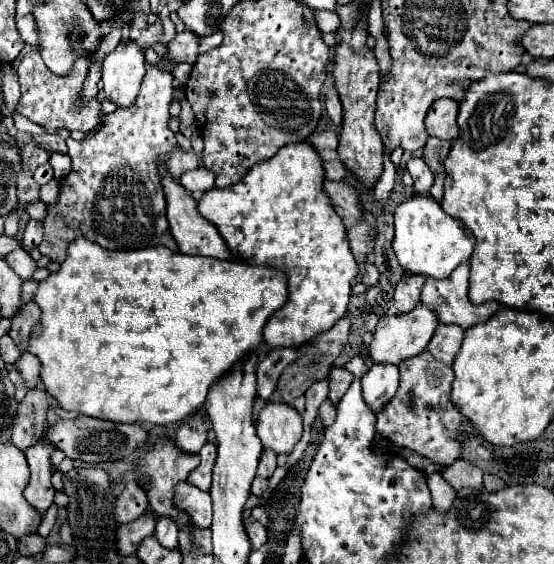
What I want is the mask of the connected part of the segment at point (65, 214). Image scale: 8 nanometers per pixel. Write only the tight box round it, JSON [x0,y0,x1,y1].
[41,66,199,262]

